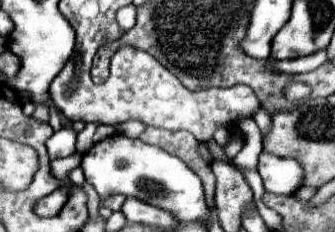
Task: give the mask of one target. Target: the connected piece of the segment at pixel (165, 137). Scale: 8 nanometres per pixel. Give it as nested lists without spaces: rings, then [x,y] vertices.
[[[147,126],[140,139],[182,158],[188,164],[188,168],[192,168],[198,174],[198,178],[202,180],[206,204],[212,212],[216,212],[214,194],[212,194],[212,170],[210,170],[210,164],[200,156],[200,152],[198,152],[199,142],[192,134],[184,131],[168,132],[162,128]]]

